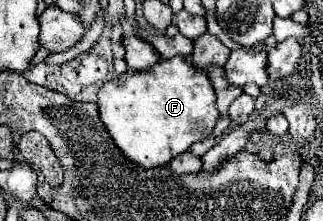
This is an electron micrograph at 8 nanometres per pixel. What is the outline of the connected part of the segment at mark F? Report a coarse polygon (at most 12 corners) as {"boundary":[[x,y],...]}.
{"boundary":[[183,56],[97,92],[99,118],[135,166],[205,140],[207,74]]}

